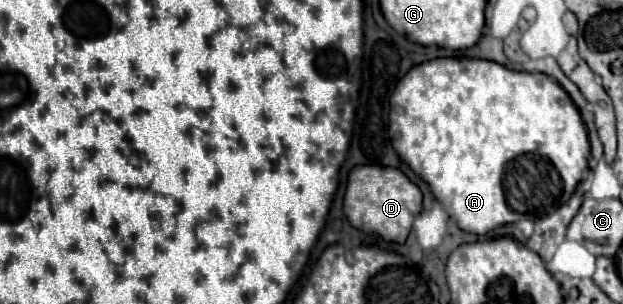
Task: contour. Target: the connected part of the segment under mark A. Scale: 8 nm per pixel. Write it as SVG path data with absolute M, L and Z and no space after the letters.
M457 57L431 59L421 65L411 67L405 73L405 79L401 79L401 83L397 83L397 91L393 91L389 105L391 105L389 137L391 137L393 149L417 175L421 175L427 181L435 199L439 199L445 205L449 217L459 225L459 229L463 229L467 233L485 235L491 229L505 225L505 223L515 223L521 219L543 217L543 215L553 213L557 207L561 207L561 203L569 201L569 197L575 193L577 183L583 179L583 173L587 171L589 139L587 139L587 131L581 121L581 115L575 109L575 105L569 101L563 87L543 73L513 71L513 69L507 69L507 67L503 67L495 61L489 61L489 59L465 59L465 57L461 57L461 59L457 59Z

